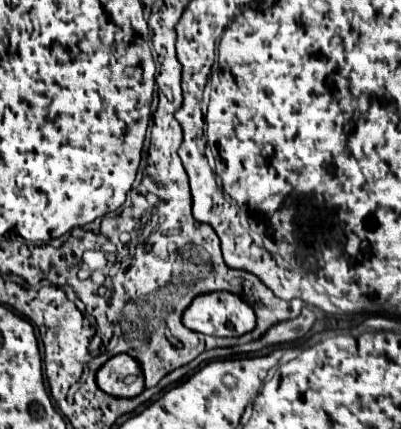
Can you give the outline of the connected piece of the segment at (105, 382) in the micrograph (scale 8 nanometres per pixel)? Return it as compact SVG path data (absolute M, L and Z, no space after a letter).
M116 355L102 365L96 373L96 385L112 397L136 397L144 391L142 385L142 371L132 357Z

